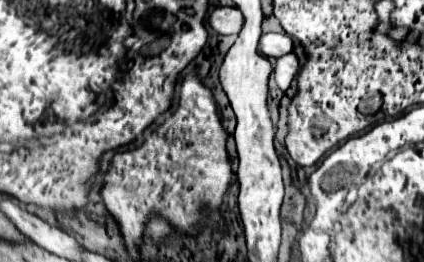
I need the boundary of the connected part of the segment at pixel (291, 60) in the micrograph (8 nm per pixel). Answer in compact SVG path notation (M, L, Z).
M287 53L287 55L279 57L277 63L275 63L275 81L277 81L277 87L281 91L287 91L289 83L295 79L297 71L299 71L299 61L297 61L297 57L293 53Z

